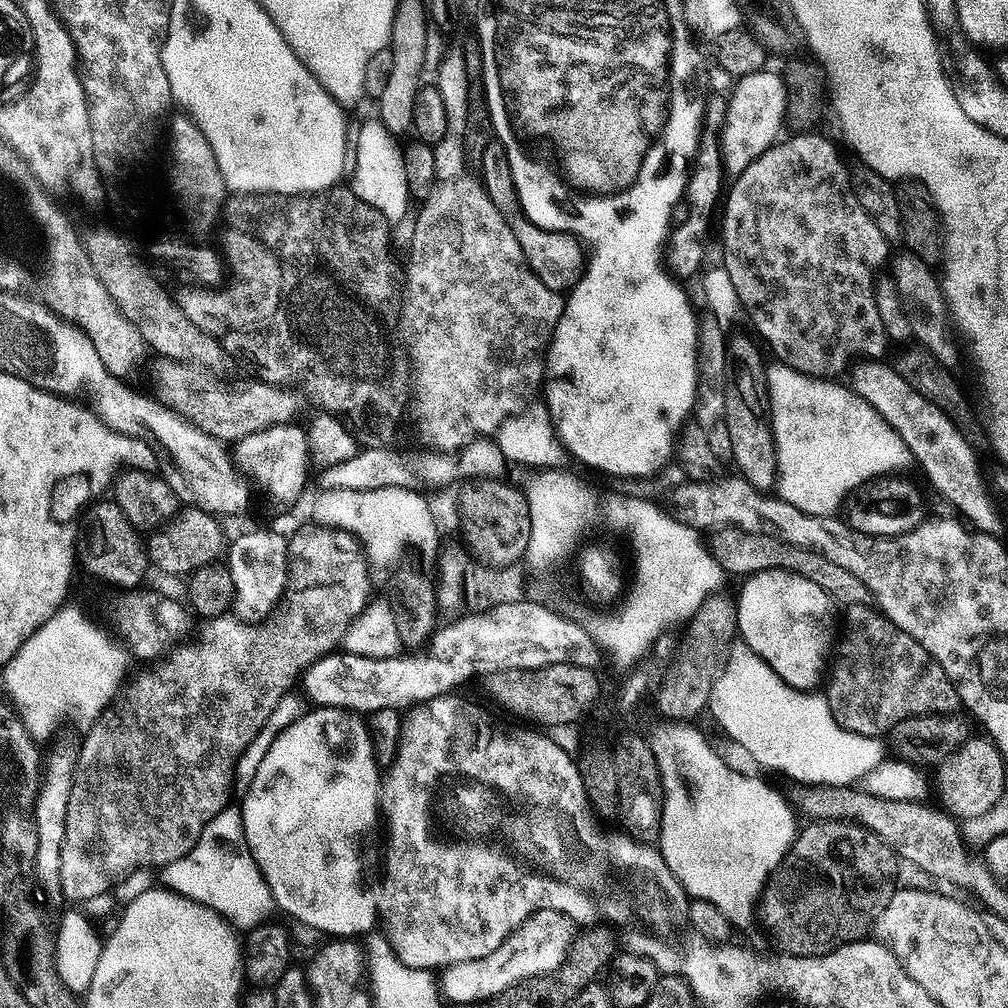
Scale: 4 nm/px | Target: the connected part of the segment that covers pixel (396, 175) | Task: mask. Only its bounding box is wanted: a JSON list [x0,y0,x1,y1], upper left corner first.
[350,119,410,226]

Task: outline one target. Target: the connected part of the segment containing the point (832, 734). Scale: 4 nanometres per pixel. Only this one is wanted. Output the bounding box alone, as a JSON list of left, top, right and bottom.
[707,642,886,786]

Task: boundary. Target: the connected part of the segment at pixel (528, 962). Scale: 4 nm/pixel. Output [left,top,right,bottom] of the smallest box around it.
[438,910,574,1006]

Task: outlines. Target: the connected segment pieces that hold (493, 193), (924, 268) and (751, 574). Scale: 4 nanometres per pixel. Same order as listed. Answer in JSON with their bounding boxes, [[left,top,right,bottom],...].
[[482,158,586,294],[890,250,960,369],[710,528,870,606]]

